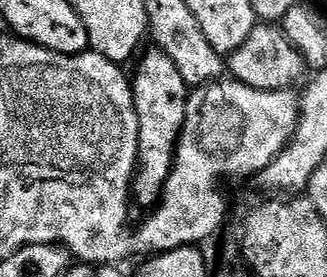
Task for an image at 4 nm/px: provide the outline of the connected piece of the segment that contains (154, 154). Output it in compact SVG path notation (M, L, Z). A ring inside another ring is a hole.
M159 49L145 50L139 56L136 76L131 76L134 109L138 113L138 145L140 152L136 158L136 173L132 181L131 202L140 207L155 208L160 202L166 181L172 172L172 163L176 159L176 142L186 121L186 105L190 88L170 57ZM144 55L144 56L143 56Z

